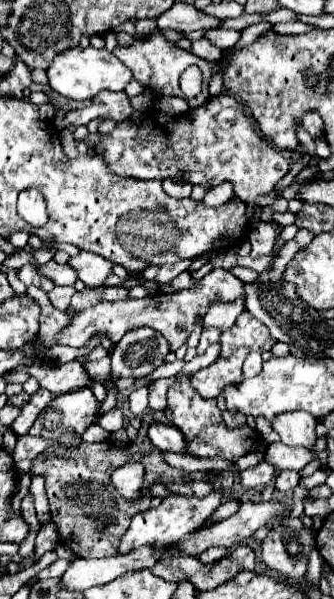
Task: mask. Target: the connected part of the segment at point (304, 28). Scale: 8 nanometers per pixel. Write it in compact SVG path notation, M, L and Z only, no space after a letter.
M289 22L289 24L275 24L273 30L279 34L295 35L299 32L311 32L315 30L317 26L311 26L311 24L305 24L305 22Z

